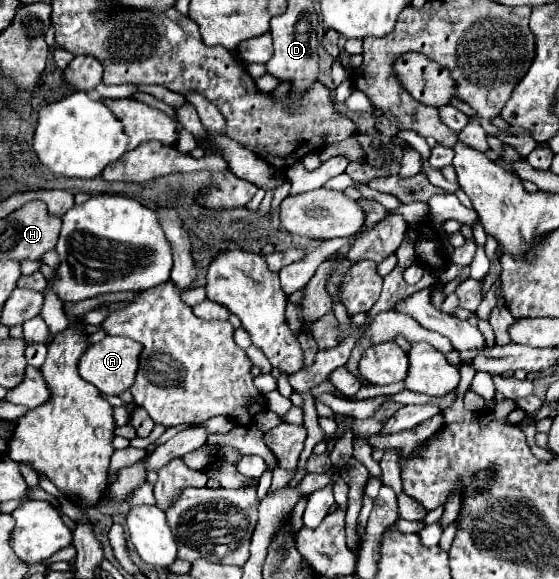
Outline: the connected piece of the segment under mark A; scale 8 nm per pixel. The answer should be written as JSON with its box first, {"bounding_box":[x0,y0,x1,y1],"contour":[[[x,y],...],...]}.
{"bounding_box":[79,336,141,396],"contour":[[[105,336],[101,342],[91,344],[87,348],[87,352],[81,356],[79,374],[85,382],[93,384],[99,392],[103,392],[107,396],[119,396],[125,390],[129,390],[131,384],[135,382],[135,374],[137,374],[137,366],[139,366],[139,352],[141,352],[141,344],[131,338]]]}

